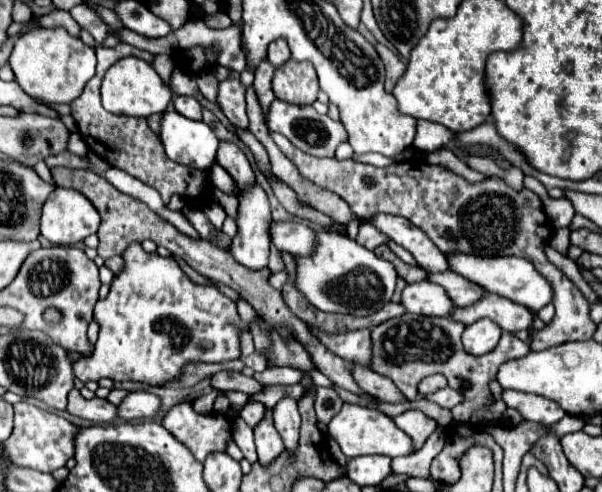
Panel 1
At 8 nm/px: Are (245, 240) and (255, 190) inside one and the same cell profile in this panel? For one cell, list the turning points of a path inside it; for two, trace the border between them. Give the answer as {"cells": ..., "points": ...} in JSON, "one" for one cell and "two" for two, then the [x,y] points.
{"cells":"one","points":[[251,215]]}

